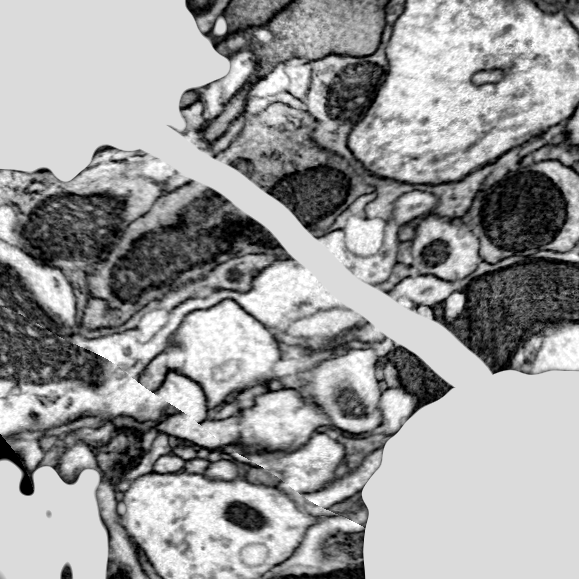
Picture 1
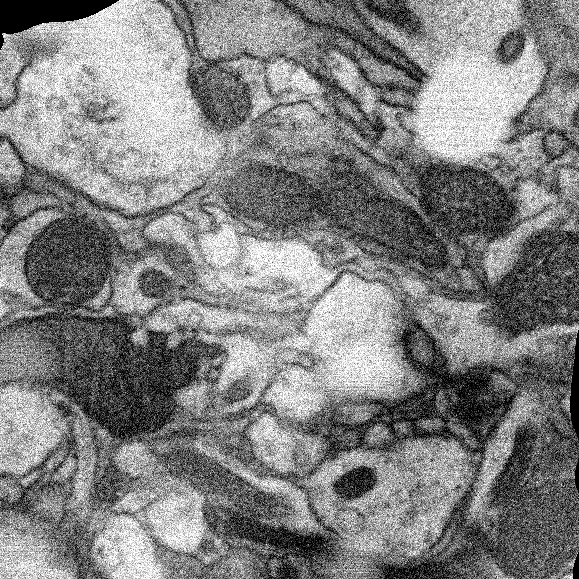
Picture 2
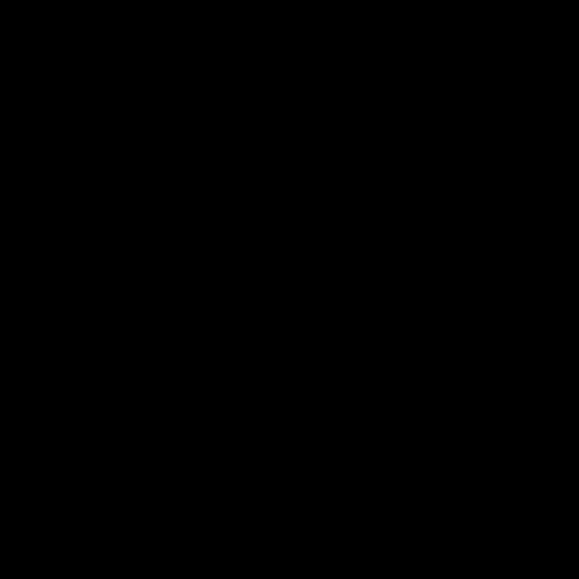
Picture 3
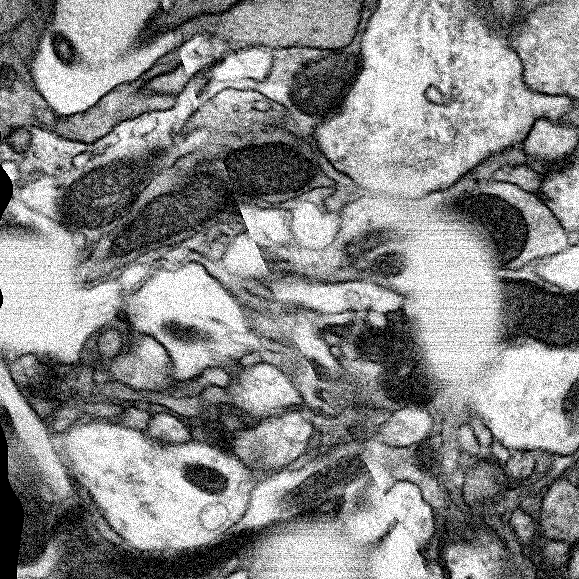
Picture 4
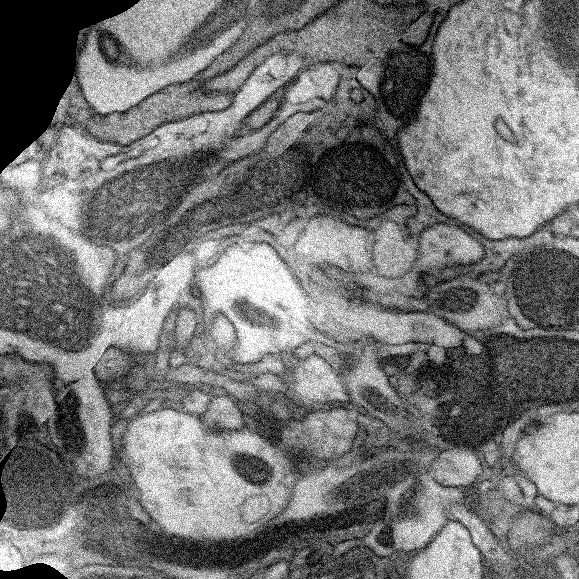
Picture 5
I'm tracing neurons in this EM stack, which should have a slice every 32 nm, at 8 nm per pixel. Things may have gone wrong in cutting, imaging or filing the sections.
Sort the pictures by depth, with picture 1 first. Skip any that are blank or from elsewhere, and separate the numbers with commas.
1, 2, 4, 5

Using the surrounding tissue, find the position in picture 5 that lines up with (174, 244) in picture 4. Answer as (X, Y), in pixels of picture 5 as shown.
(248, 222)

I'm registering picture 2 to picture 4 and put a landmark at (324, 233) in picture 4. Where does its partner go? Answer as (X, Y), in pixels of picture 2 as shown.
(212, 254)

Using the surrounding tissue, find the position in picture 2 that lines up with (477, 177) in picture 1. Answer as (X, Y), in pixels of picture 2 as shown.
(111, 216)

